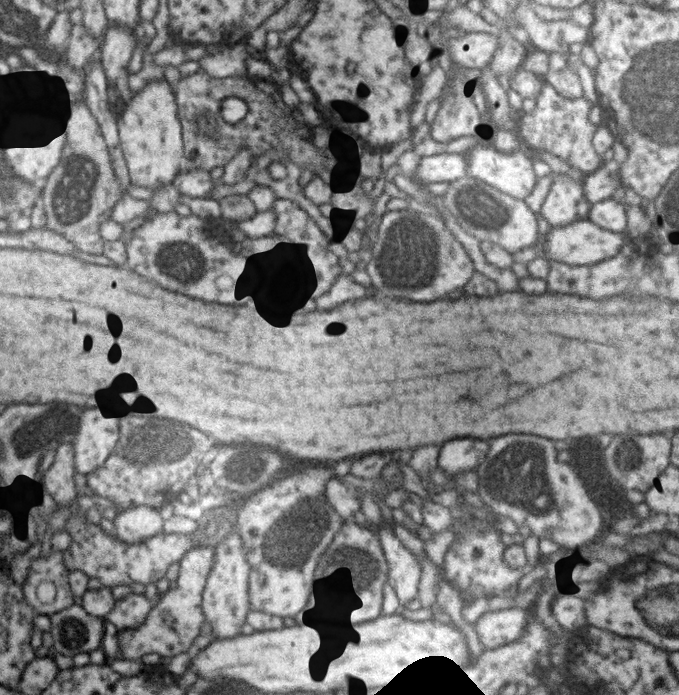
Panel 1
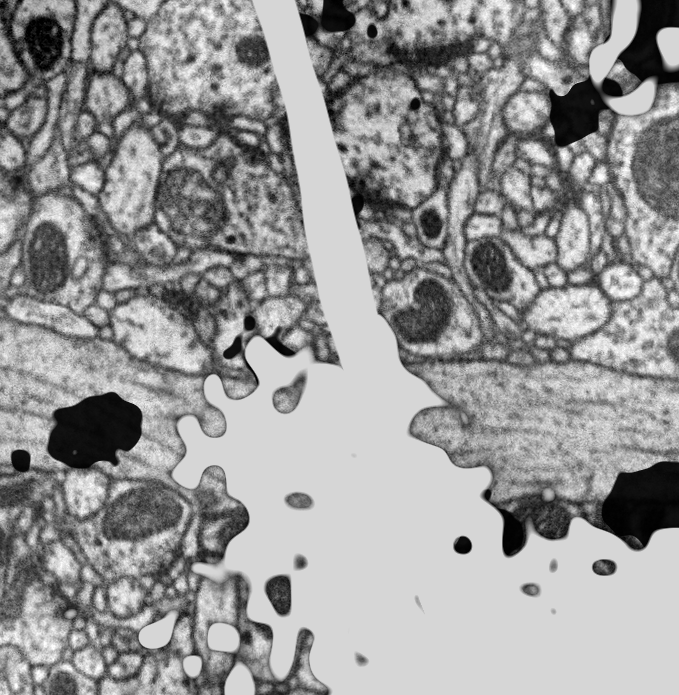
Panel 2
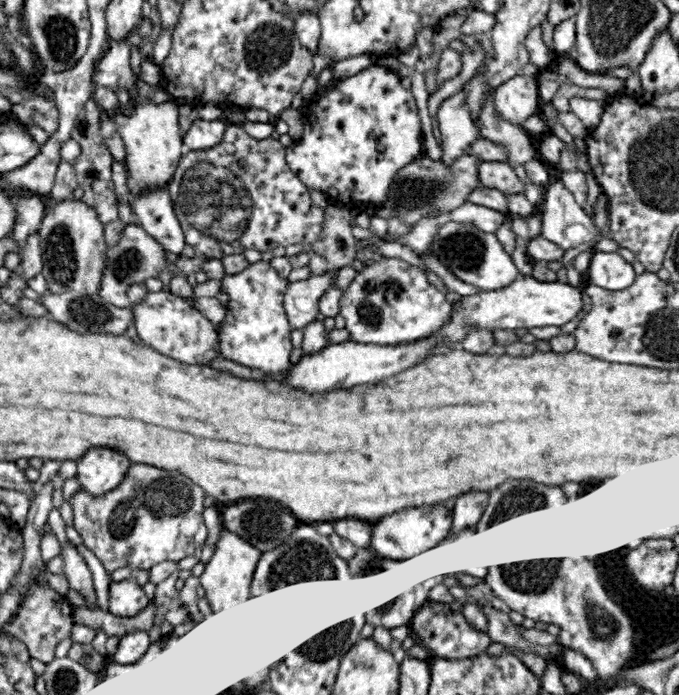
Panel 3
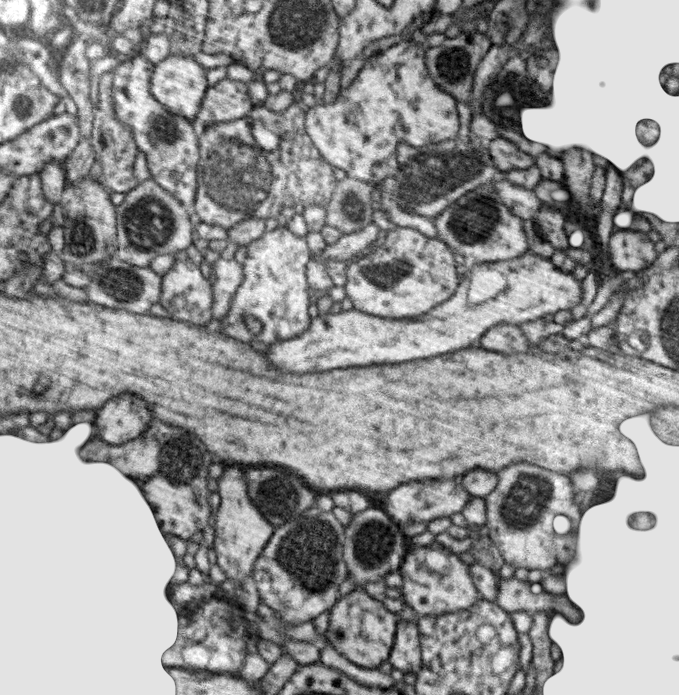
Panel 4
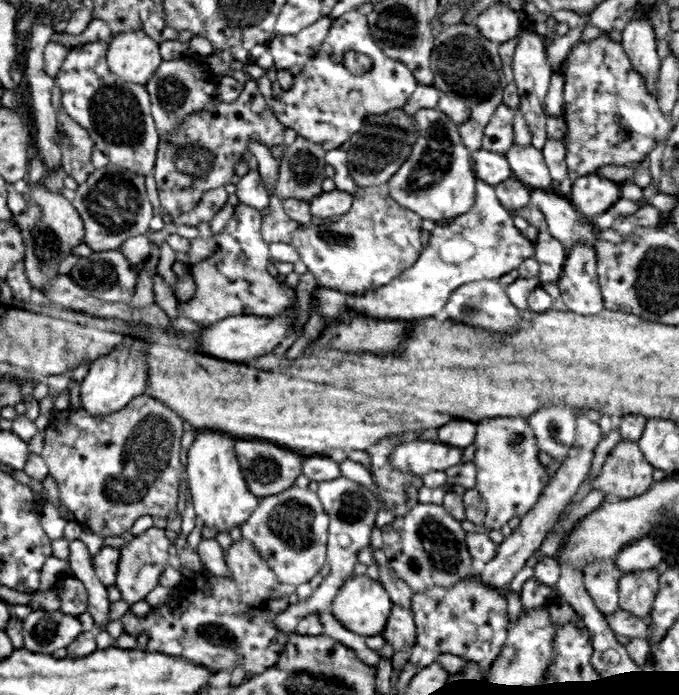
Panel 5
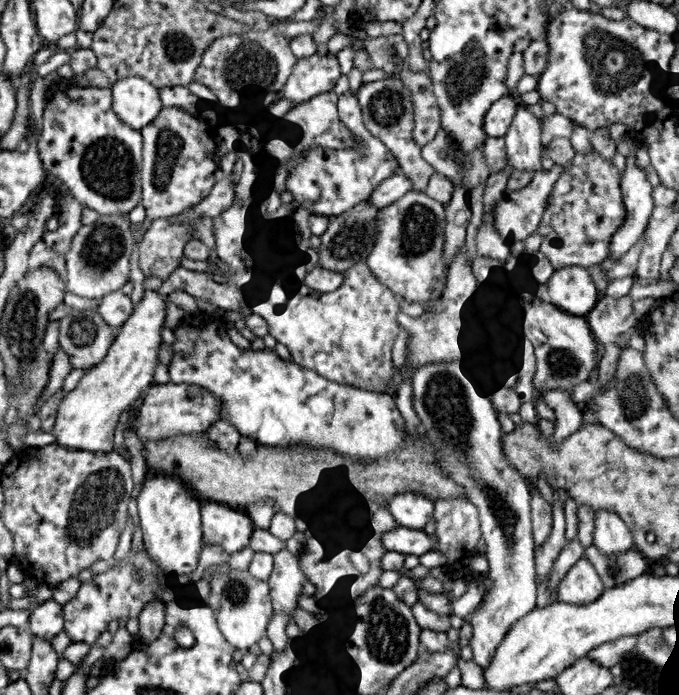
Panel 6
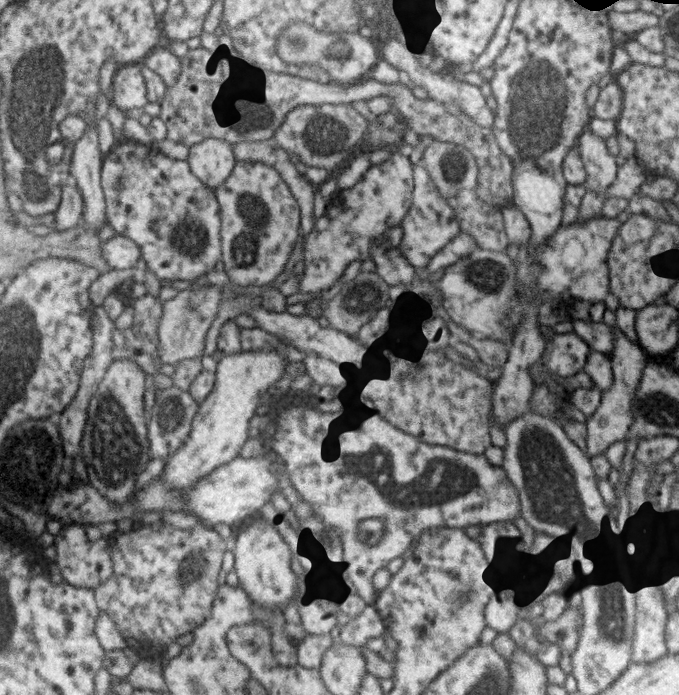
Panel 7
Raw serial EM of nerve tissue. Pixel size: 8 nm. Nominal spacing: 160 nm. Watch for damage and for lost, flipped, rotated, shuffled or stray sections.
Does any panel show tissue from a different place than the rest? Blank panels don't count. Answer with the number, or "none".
none

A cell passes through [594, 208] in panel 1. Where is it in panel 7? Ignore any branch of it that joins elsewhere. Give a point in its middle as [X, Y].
[657, 325]

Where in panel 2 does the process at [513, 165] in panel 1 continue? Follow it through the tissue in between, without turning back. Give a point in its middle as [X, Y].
[534, 251]

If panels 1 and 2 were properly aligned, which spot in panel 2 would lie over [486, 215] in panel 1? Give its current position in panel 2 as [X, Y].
[501, 279]

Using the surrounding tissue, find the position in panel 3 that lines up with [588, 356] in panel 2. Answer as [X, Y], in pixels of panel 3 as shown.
[572, 340]

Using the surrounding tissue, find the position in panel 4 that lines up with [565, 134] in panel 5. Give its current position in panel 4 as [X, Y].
[609, 182]

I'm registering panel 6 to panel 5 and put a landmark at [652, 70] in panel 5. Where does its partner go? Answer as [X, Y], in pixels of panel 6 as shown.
[644, 180]

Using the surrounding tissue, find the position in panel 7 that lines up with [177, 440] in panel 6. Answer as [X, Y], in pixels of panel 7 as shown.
[270, 507]

